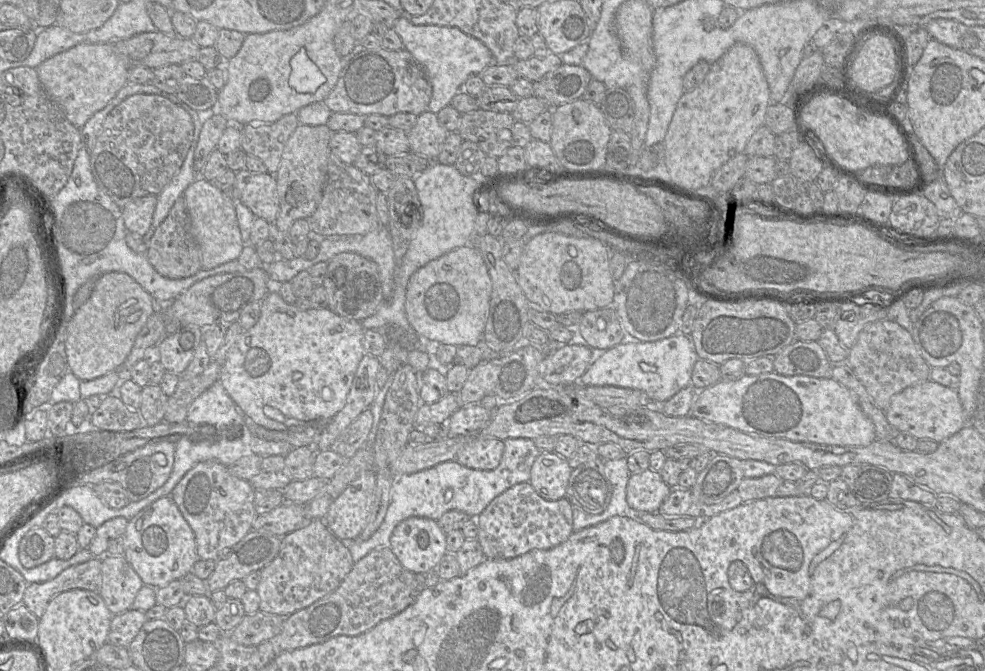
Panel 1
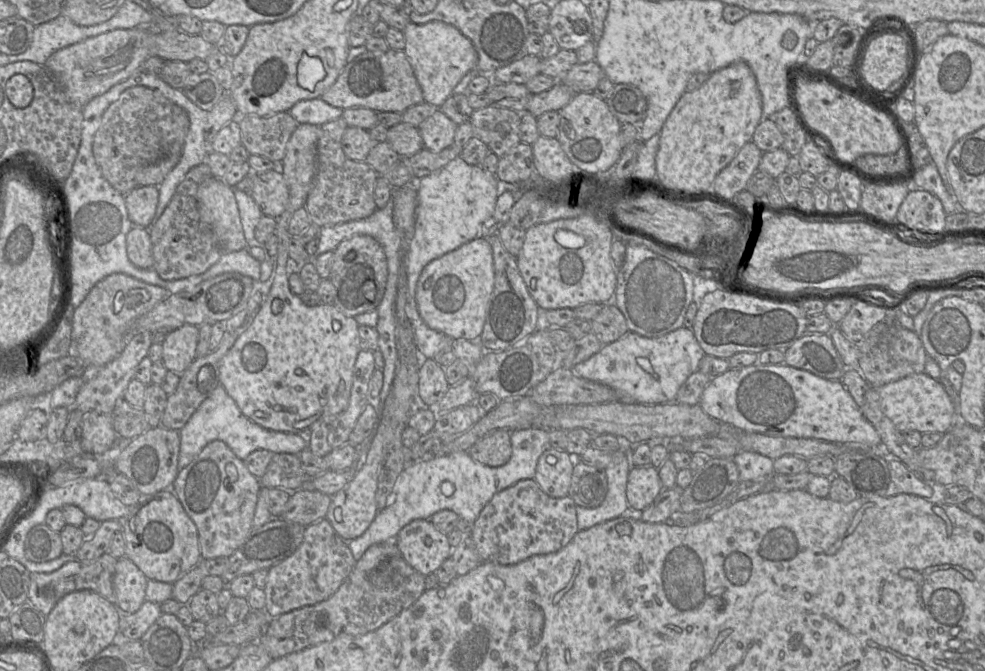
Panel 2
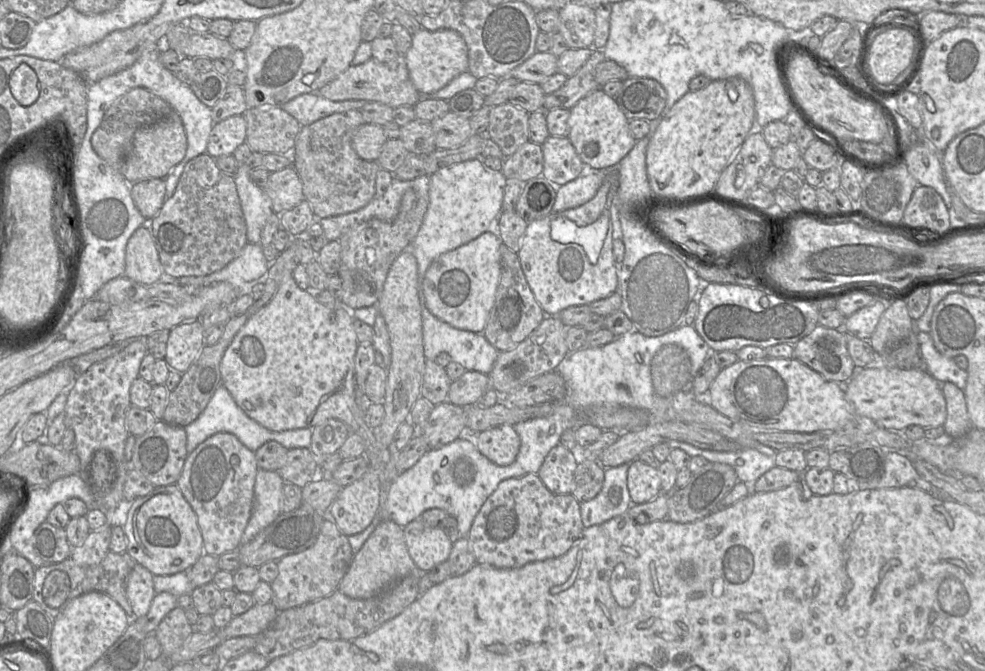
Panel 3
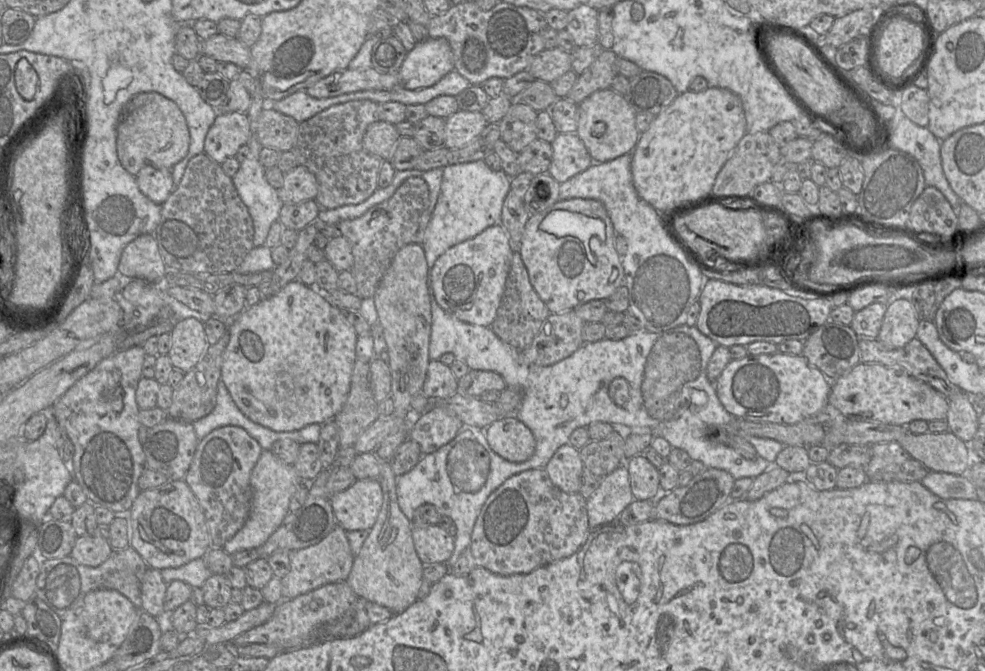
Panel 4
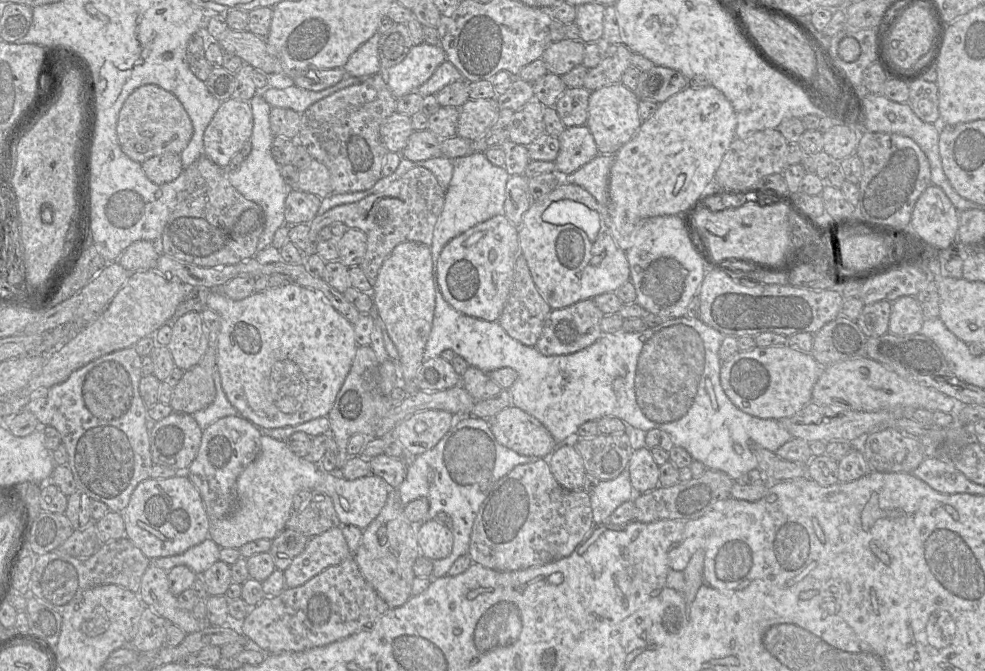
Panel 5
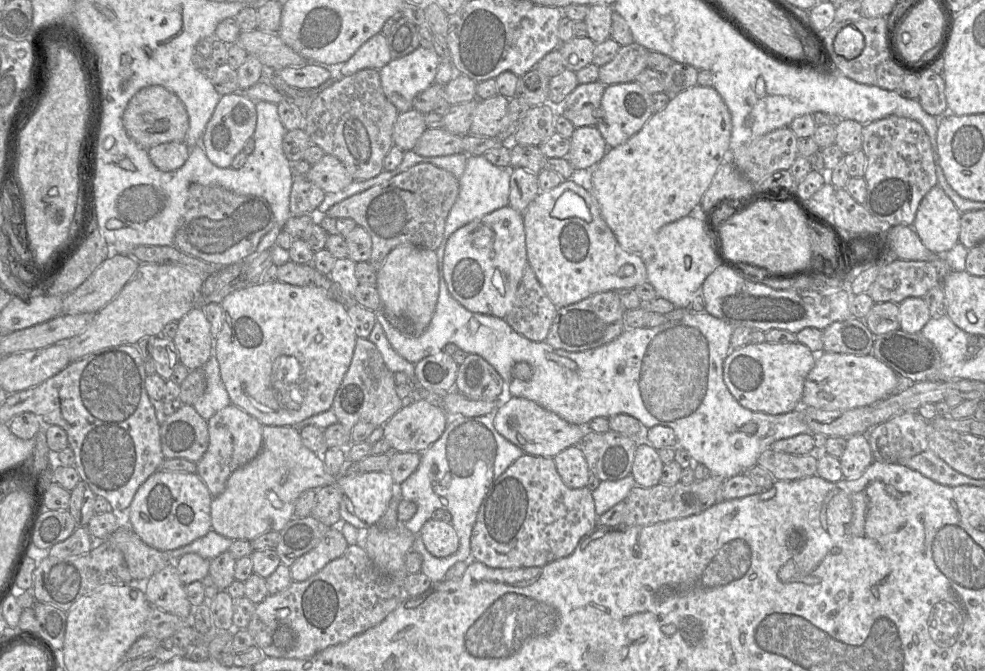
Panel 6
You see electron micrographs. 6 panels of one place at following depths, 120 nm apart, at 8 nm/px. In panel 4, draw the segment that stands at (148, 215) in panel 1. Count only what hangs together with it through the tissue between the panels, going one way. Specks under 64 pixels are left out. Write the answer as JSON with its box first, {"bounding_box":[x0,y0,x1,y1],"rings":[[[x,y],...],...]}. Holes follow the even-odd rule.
{"bounding_box":[136,165,174,206],"rings":[[[146,165],[138,172],[136,180],[140,191],[160,206],[174,190],[171,169]]]}

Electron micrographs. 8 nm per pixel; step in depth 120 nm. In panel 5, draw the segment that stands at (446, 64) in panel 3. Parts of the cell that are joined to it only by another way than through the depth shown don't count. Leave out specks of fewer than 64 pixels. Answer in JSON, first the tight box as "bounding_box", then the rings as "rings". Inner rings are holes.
{"bounding_box":[384,43,446,99],"rings":[[[422,43],[413,46],[405,59],[384,71],[384,79],[392,95],[398,99],[425,84],[446,60],[440,45]]]}

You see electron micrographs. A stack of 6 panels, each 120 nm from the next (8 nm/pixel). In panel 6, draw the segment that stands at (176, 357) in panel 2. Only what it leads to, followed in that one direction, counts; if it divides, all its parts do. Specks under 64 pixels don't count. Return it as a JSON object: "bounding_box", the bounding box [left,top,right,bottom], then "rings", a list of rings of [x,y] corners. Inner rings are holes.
{"bounding_box":[173,306,212,371],"rings":[[[201,306],[194,307],[178,321],[173,338],[180,362],[190,371],[202,368],[212,355],[211,324]]]}

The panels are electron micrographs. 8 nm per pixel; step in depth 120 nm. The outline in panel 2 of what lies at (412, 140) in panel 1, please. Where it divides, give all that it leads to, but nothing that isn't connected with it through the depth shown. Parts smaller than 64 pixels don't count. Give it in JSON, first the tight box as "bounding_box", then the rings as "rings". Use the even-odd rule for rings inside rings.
{"bounding_box":[419,109,458,152],"rings":[[[438,109],[419,126],[424,148],[432,152],[440,152],[454,143],[458,125]]]}

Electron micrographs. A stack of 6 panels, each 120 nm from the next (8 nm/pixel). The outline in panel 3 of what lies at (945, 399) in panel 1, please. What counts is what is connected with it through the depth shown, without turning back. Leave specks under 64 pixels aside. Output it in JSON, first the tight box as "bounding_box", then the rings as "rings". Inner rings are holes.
{"bounding_box":[844,367,947,431],"rings":[[[865,367],[845,384],[844,393],[857,417],[867,417],[880,428],[903,431],[912,425],[924,429],[944,425],[947,408],[941,385],[924,367]]]}

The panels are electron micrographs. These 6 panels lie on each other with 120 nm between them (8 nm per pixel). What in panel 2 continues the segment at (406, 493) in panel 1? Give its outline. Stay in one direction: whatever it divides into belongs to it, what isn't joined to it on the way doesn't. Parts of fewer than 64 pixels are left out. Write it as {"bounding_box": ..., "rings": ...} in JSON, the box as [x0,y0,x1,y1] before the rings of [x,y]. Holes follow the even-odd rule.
{"bounding_box":[346,427,552,560],"rings":[[[532,427],[511,432],[511,458],[499,467],[490,467],[474,460],[468,451],[433,454],[409,462],[395,482],[387,507],[377,513],[374,521],[361,536],[346,541],[354,559],[359,560],[372,545],[394,540],[400,530],[412,521],[429,520],[442,510],[452,510],[460,519],[474,524],[494,494],[521,480],[534,479],[541,454],[552,448],[549,431],[541,427]],[[444,481],[449,481],[455,486],[455,492],[450,497],[445,496],[441,491]]]}

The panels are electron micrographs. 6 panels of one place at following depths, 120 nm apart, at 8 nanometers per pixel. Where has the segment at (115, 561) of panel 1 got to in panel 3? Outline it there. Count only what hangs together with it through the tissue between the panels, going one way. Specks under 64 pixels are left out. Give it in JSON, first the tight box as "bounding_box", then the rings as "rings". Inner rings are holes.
{"bounding_box":[126,564,156,617],"rings":[[[135,564],[126,581],[126,595],[134,617],[145,616],[156,595],[154,574],[141,564]]]}

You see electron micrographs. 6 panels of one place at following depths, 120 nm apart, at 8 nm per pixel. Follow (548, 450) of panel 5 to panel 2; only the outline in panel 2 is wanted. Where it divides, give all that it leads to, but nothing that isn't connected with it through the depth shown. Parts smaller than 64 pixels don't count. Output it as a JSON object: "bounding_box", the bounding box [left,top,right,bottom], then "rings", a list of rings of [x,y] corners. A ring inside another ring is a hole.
{"bounding_box":[468,430,512,467],"rings":[[[496,430],[479,439],[468,450],[471,457],[490,467],[506,464],[512,455],[511,432]]]}

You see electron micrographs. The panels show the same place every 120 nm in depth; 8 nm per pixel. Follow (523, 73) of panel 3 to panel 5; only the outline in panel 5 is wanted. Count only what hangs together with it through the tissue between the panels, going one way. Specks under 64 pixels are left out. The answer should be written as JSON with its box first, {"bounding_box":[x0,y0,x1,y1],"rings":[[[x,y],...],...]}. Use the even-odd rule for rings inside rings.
{"bounding_box":[541,39,585,76],"rings":[[[563,39],[552,42],[541,59],[545,62],[549,73],[562,76],[582,64],[585,45],[581,40]]]}

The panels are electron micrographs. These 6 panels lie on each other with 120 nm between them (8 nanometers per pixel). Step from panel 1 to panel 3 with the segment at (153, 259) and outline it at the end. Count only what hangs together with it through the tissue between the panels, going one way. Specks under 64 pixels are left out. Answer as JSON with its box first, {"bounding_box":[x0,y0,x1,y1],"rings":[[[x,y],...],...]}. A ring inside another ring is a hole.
{"bounding_box":[151,152,248,278],"rings":[[[207,152],[188,161],[174,194],[151,219],[151,232],[164,273],[175,278],[197,277],[223,269],[248,243],[234,176],[220,170]]]}

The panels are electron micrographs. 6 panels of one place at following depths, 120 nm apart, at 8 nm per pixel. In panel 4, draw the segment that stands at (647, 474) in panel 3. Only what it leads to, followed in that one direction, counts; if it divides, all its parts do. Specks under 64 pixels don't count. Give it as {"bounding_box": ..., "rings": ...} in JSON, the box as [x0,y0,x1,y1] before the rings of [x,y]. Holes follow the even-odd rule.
{"bounding_box":[626,454,662,500],"rings":[[[642,454],[626,461],[635,500],[656,500],[662,493],[658,469]]]}

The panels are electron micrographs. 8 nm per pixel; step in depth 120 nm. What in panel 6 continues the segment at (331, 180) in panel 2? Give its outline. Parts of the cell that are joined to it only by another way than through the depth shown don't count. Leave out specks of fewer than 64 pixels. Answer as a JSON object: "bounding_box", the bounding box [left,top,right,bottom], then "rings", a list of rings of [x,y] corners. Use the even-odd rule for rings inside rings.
{"bounding_box":[302,68,398,182],"rings":[[[366,68],[344,76],[320,92],[305,113],[302,127],[311,142],[323,149],[325,154],[335,156],[346,168],[353,182],[369,180],[384,170],[384,159],[394,146],[393,129],[398,117],[397,108],[383,92],[379,71]]]}

